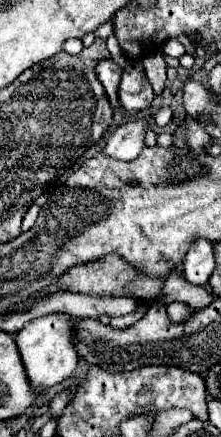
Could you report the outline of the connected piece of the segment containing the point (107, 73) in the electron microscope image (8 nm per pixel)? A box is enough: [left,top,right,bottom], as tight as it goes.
[96,60,122,112]

